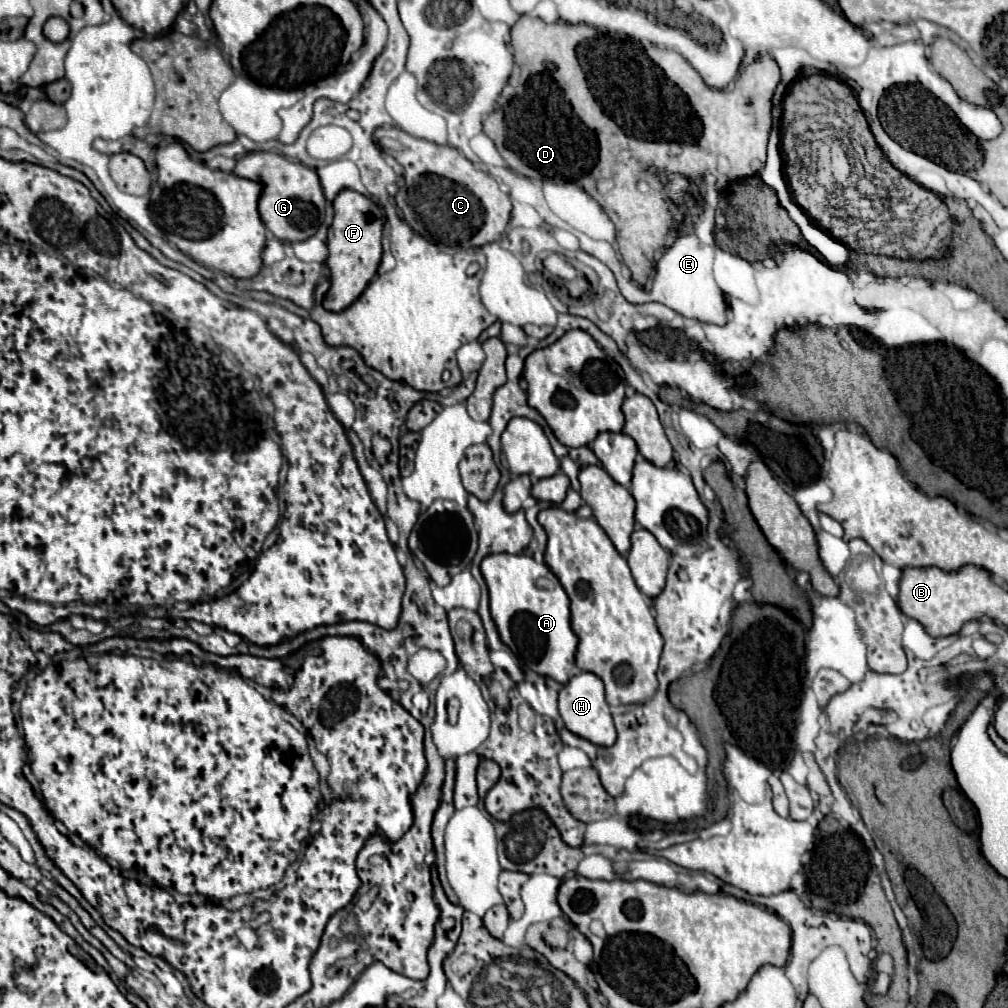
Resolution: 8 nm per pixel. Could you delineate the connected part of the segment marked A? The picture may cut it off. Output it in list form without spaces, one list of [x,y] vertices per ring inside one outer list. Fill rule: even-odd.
[[[527,554],[485,556],[481,562],[481,574],[489,588],[491,616],[499,628],[501,640],[513,650],[513,654],[521,660],[525,668],[541,676],[549,676],[561,684],[567,684],[575,668],[575,650],[579,638],[571,628],[569,598],[557,576],[549,570],[547,564],[539,564]],[[539,578],[551,578],[555,586],[551,590],[539,588]]]

